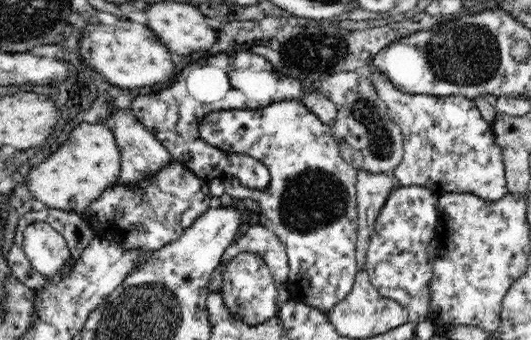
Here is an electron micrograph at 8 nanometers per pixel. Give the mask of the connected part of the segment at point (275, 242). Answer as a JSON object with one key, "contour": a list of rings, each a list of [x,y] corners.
{"contour":[[[255,222],[237,242],[227,247],[221,263],[226,265],[240,252],[257,253],[263,257],[277,284],[285,283],[289,278],[288,256],[285,245],[268,228],[265,222]]]}

